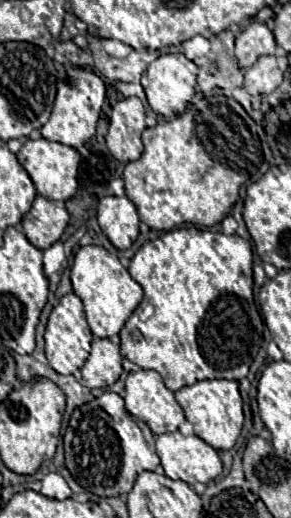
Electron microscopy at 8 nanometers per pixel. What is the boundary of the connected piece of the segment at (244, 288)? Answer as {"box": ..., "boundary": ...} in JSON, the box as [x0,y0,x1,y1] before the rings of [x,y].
{"box":[121,225,263,391],"boundary":[[[195,225],[173,229],[145,243],[131,259],[129,273],[143,287],[145,295],[121,331],[121,355],[125,359],[141,369],[157,371],[171,391],[201,379],[241,381],[247,377],[263,343],[263,319],[253,299],[253,251],[247,239],[203,231]]]}

